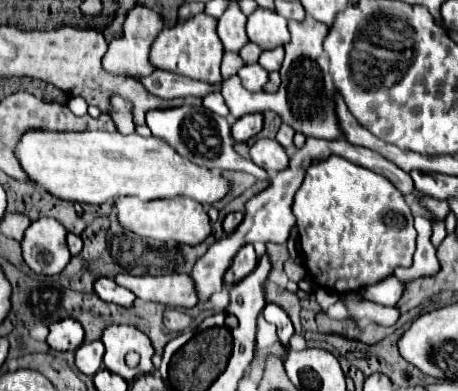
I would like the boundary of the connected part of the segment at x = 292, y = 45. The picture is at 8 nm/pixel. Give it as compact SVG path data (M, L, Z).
M305 17L303 21L289 21L291 39L285 43L285 61L281 67L281 87L277 93L251 93L241 85L239 75L233 75L223 81L223 99L231 111L231 121L251 115L251 113L265 113L275 111L283 117L287 125L307 137L321 137L321 139L337 139L341 137L335 107L333 107L333 79L329 75L329 67L325 63L323 53L323 39L327 37L329 27L325 23L315 21L313 17Z

